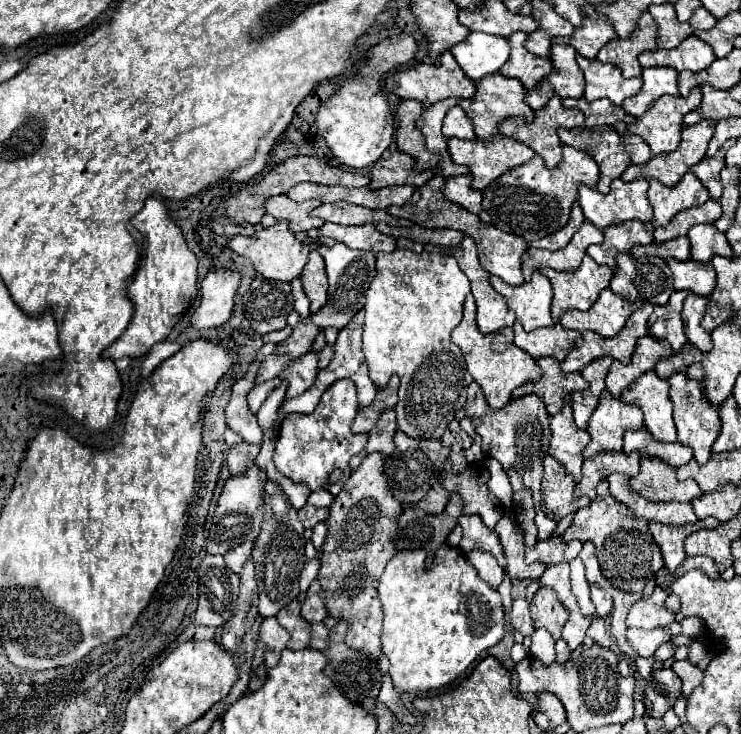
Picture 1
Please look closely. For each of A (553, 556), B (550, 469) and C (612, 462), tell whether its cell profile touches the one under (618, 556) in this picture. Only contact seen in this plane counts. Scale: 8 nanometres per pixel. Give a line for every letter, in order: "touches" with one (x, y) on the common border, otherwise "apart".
A: touches (571, 540)
B: touches (583, 506)
C: touches (596, 487)

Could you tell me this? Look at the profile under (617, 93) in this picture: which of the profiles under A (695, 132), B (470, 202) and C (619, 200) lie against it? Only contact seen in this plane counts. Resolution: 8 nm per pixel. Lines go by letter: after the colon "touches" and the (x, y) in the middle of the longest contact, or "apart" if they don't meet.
A: apart
B: apart
C: apart

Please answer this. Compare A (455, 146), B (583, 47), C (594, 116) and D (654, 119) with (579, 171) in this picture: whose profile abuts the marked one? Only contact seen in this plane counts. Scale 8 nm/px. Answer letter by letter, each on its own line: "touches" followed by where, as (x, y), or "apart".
A: touches (507, 170)
B: apart
C: apart
D: apart

